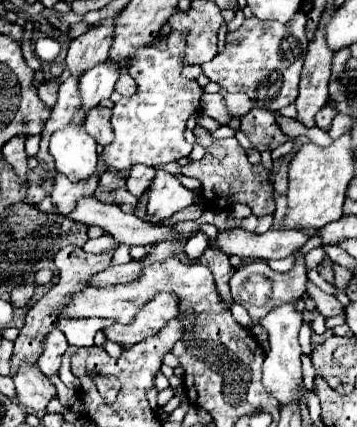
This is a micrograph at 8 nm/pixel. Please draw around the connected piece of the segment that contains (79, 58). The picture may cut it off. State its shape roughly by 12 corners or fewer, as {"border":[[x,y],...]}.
{"border":[[115,17],[69,43],[65,61],[81,75],[109,57]]}

